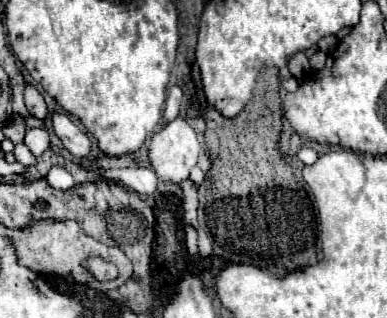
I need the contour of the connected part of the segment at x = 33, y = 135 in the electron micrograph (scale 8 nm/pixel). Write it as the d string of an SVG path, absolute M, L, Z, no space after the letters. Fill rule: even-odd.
M31 128L31 130L27 130L23 142L31 150L31 154L41 156L49 148L49 134L45 130L41 130L41 128Z

